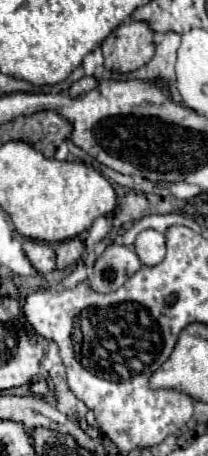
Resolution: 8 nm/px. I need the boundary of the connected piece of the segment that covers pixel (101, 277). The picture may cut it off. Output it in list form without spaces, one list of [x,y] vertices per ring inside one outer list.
[[[110,244],[104,254],[94,262],[90,286],[96,292],[114,292],[118,290],[134,272],[140,268],[136,252],[128,246]]]

